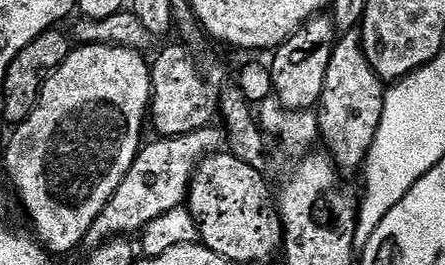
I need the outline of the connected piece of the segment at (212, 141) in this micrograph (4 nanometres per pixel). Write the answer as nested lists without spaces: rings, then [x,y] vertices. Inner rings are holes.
[[[210,125],[177,138],[161,137],[142,146],[105,212],[95,217],[91,229],[85,234],[84,246],[96,249],[105,246],[110,239],[132,236],[132,231],[141,233],[155,218],[182,206],[188,198],[190,181],[199,162],[208,155],[220,154],[226,148],[227,136],[224,130],[215,128]]]

